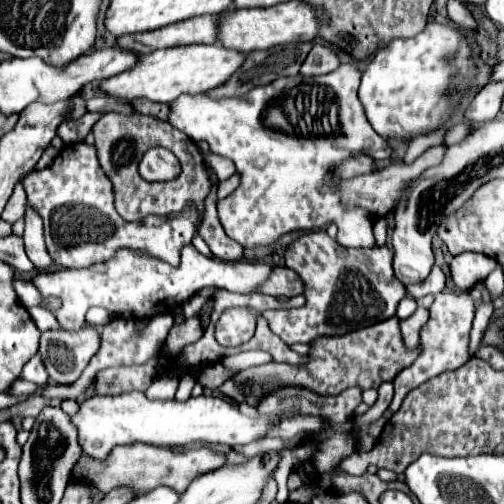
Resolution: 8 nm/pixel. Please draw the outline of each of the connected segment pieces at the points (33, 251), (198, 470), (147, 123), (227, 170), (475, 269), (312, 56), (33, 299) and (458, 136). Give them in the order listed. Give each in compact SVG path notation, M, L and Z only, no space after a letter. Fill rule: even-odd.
M25 206L23 240L25 240L27 256L35 264L35 268L39 268L39 270L49 268L51 266L51 258L47 254L45 240L43 240L43 224L41 224L39 214L35 214L35 210L31 210L31 206Z
M133 442L131 446L115 446L115 450L111 450L107 462L95 462L95 458L91 458L91 456L79 456L79 462L75 462L75 466L71 470L71 480L97 488L103 494L107 494L115 488L131 488L131 492L137 496L137 494L145 494L147 490L153 490L157 486L169 486L181 494L187 490L187 486L197 476L213 472L223 464L225 464L225 456L213 452L205 446L199 446L199 448L193 446L193 448L187 448L185 452L171 452L167 448Z
M103 114L95 126L93 126L93 136L95 136L95 148L97 148L97 158L105 174L111 178L113 188L115 188L115 208L121 218L125 220L141 220L147 214L157 214L157 216L169 216L181 212L187 202L195 202L199 208L203 208L203 200L209 194L209 174L205 170L205 160L199 150L199 146L187 138L181 130L175 130L169 122L155 120L153 116L143 116L143 114ZM149 148L167 148L171 150L179 162L183 172L169 180L169 182L141 182L137 164L141 162L141 156Z
M209 152L209 156L207 156L207 164L213 168L213 172L217 174L217 178L221 182L231 178L231 174L235 172L235 164L231 160L227 160L227 158L219 156L219 154L213 154L213 152Z
M463 252L451 260L451 278L459 290L471 290L479 280L485 280L497 266L497 261L477 252Z
M315 42L301 66L301 74L305 74L305 76L327 74L327 72L333 72L337 66L339 66L339 58L335 56L335 52L329 46Z
M15 280L15 288L17 288L17 296L23 302L23 306L31 308L31 306L43 306L43 298L39 294L39 290L29 282L29 280Z
M455 124L455 126L447 128L443 144L445 144L445 146L451 146L451 144L459 144L459 142L461 142L461 140L463 140L467 134L469 134L469 124Z

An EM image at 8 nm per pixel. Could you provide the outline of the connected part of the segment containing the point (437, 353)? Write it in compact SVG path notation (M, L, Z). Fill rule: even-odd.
M441 292L435 296L431 308L429 308L429 320L427 324L421 328L421 354L419 358L415 358L415 362L407 368L403 368L395 380L395 394L393 394L393 402L389 406L389 410L369 426L369 436L379 438L383 426L387 424L387 420L399 410L403 398L407 396L409 390L421 386L423 382L427 382L429 378L447 372L447 370L457 370L459 366L463 366L471 356L469 356L469 334L471 334L471 324L475 318L475 304L473 304L473 296L471 292Z

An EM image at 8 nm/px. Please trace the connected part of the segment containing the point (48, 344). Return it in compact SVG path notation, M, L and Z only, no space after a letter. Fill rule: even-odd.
M83 326L81 330L65 330L65 328L59 328L59 330L47 330L41 334L41 342L39 342L39 356L49 372L49 378L55 382L55 384L71 384L79 378L79 374L85 370L85 366L89 364L89 358L95 354L95 350L99 350L99 330L95 326ZM63 358L73 360L73 366L67 368L65 364L65 370L63 370Z

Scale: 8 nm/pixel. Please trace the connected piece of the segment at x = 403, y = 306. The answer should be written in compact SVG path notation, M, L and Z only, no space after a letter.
M405 296L405 298L399 302L399 308L397 308L397 316L403 320L403 318L411 316L411 314L415 312L415 308L417 308L415 300L413 300L411 296Z

